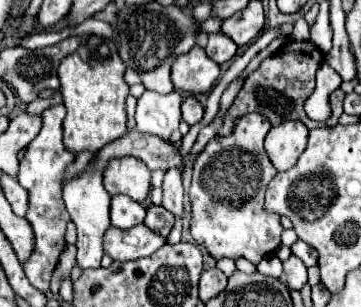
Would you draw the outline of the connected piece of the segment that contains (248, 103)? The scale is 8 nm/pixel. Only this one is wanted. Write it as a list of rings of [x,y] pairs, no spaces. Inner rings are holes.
[[[287,40],[277,50],[277,54],[263,60],[261,66],[245,80],[243,88],[239,90],[239,96],[235,96],[235,104],[231,104],[231,110],[227,110],[227,120],[223,120],[223,128],[219,128],[219,136],[229,136],[235,118],[247,112],[259,112],[267,116],[271,126],[277,126],[285,120],[299,120],[307,128],[317,128],[321,122],[309,120],[303,110],[303,104],[315,90],[315,72],[321,62],[323,54],[311,42]]]

